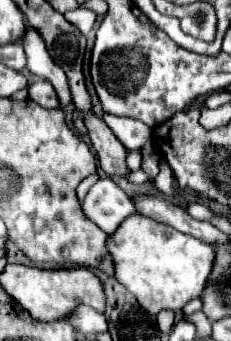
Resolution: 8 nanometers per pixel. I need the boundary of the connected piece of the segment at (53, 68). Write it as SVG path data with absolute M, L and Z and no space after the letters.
M28 30L26 38L24 38L24 50L26 50L26 58L28 58L28 72L48 80L56 94L60 96L60 104L62 108L72 104L72 94L68 90L68 76L64 74L64 70L50 58L44 40L40 38L40 34L36 30Z

